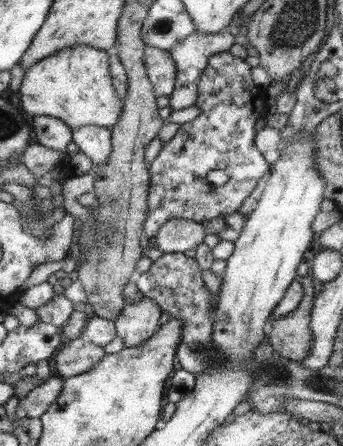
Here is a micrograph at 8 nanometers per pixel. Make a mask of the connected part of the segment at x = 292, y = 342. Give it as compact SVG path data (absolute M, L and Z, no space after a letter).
M311 286L302 304L290 314L271 320L266 339L271 346L289 360L302 362L308 357L314 342L311 320L314 306L315 286Z

